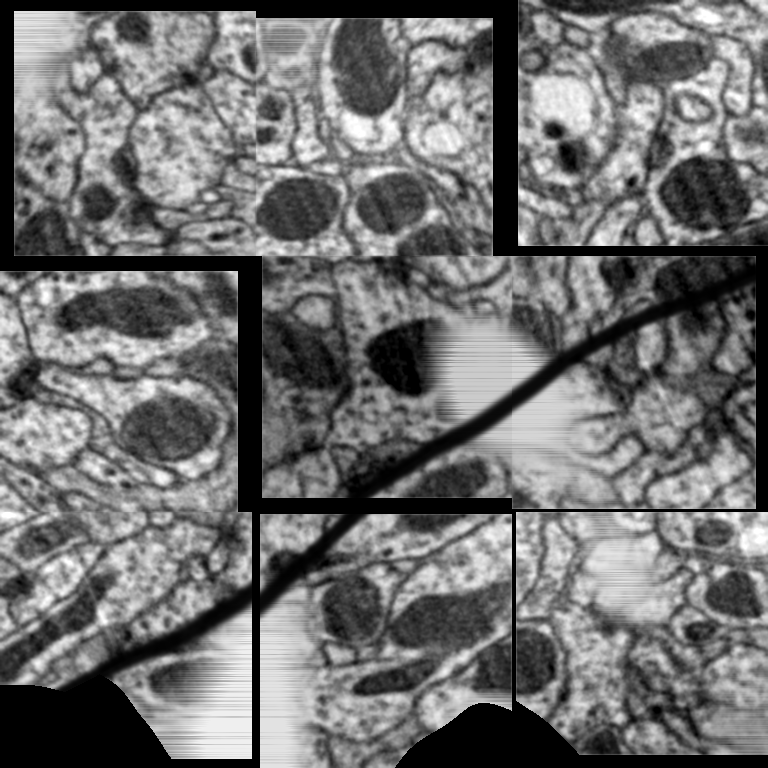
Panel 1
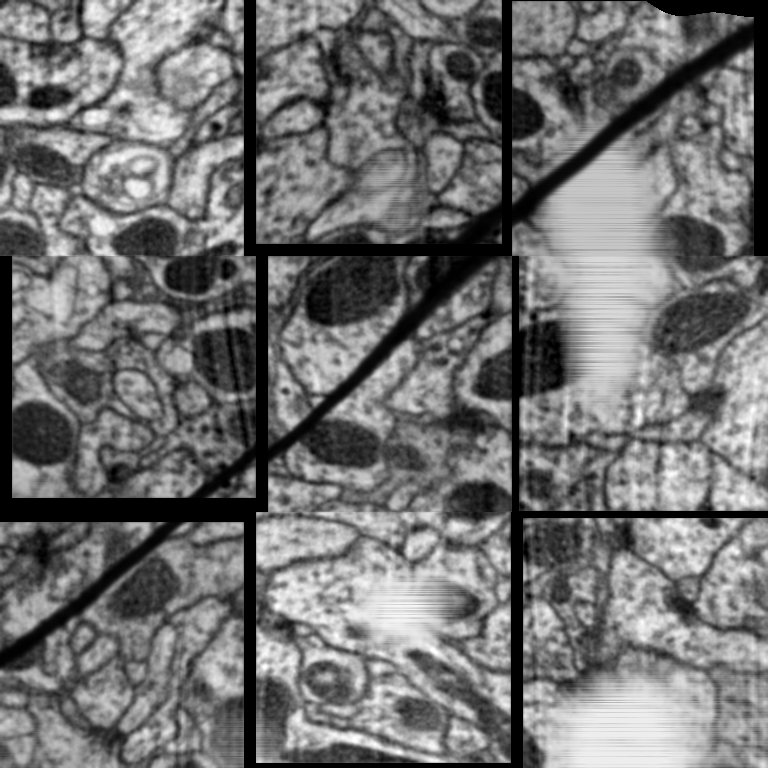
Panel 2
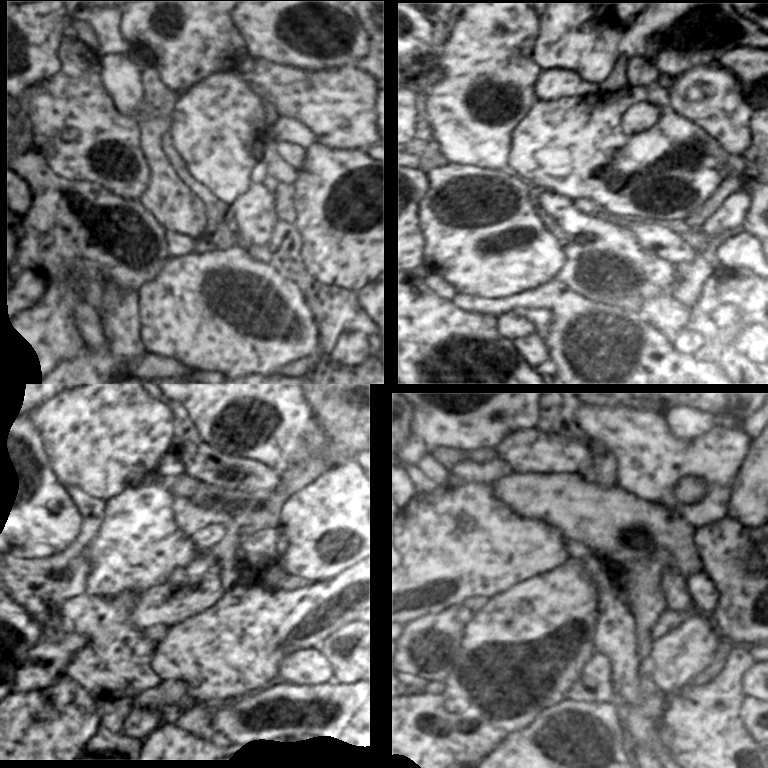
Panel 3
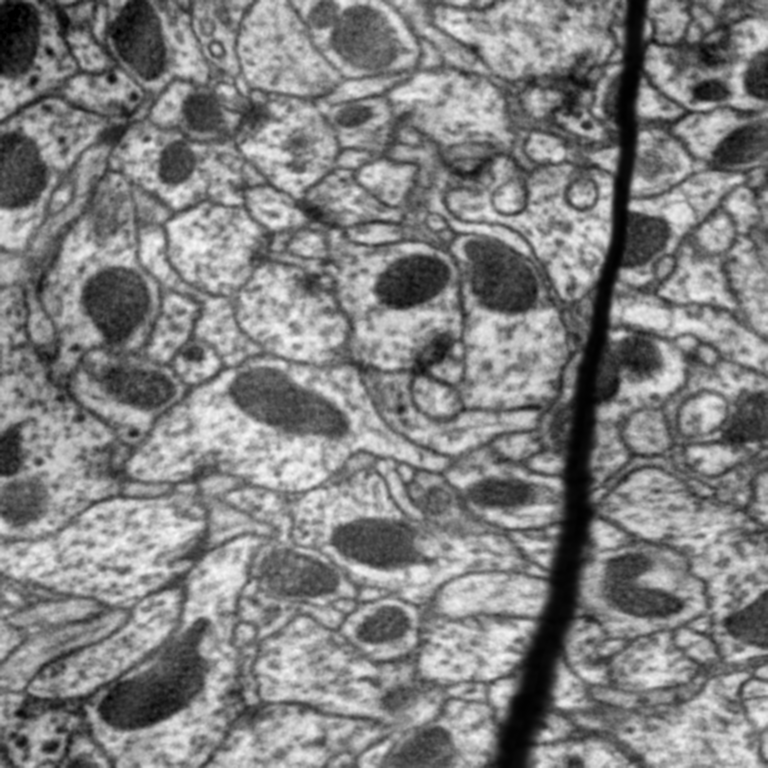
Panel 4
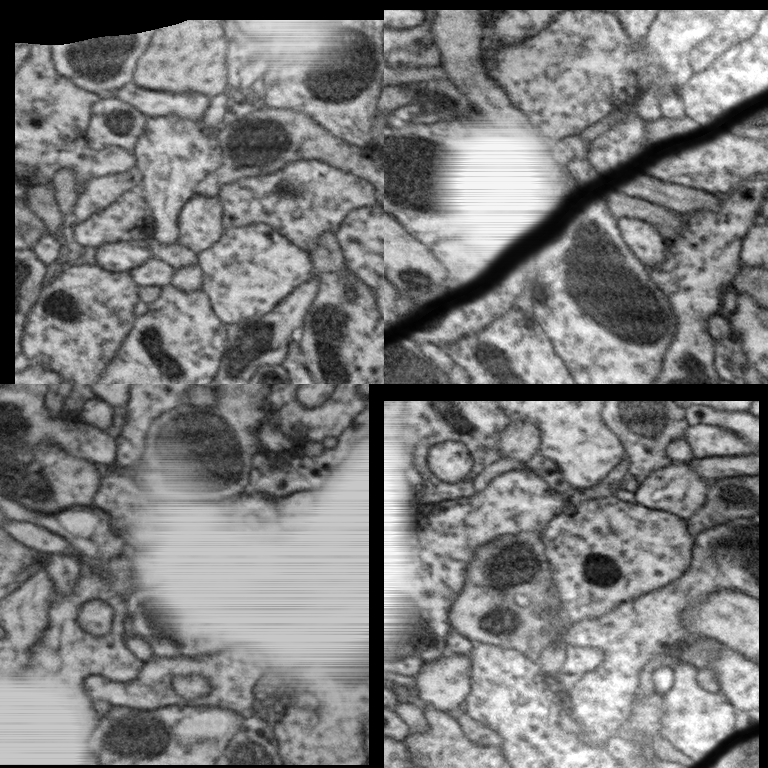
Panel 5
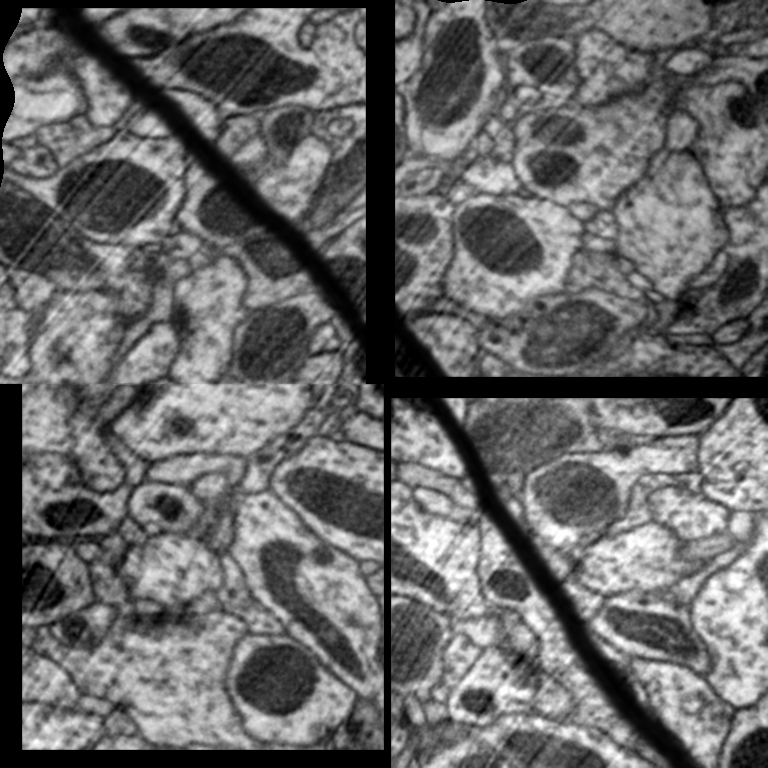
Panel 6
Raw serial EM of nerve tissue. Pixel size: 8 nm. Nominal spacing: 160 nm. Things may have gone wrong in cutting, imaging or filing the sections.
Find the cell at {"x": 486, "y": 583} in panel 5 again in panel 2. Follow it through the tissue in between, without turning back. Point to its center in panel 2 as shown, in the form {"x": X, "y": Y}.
{"x": 141, "y": 589}

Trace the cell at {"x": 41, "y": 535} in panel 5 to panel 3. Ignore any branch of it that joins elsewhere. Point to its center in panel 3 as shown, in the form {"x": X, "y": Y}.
{"x": 570, "y": 142}

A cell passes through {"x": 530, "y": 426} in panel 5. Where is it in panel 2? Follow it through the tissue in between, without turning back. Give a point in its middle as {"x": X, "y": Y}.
{"x": 193, "y": 399}

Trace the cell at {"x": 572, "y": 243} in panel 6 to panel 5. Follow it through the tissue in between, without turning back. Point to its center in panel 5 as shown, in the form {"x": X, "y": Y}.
{"x": 75, "y": 330}

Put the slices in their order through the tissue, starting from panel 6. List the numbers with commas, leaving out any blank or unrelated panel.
6, 1, 3, 2, 4, 5

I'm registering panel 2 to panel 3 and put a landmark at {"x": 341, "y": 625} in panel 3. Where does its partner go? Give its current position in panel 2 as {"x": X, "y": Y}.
{"x": 432, "y": 688}

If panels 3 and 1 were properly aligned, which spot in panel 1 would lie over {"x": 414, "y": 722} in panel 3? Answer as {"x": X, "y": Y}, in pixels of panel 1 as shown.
{"x": 346, "y": 684}

